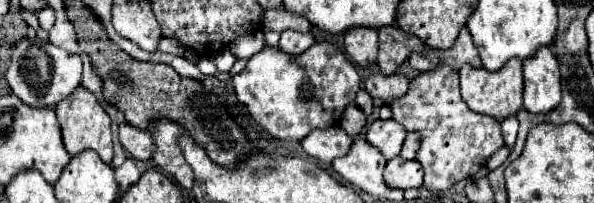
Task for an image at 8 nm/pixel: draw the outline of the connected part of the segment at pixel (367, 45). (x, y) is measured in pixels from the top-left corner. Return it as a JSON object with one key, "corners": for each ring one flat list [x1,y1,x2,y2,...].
{"corners":[[359,26,345,32,345,50,353,62,369,66,377,58,377,30]]}

